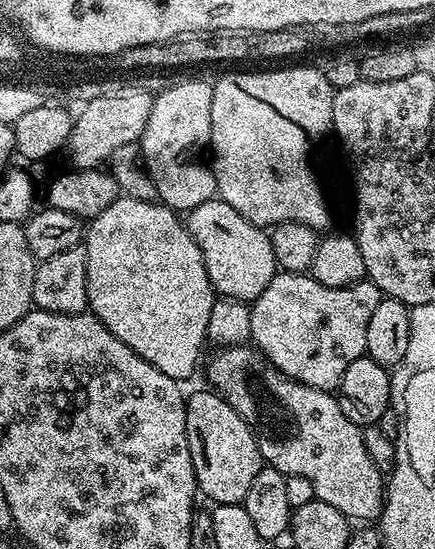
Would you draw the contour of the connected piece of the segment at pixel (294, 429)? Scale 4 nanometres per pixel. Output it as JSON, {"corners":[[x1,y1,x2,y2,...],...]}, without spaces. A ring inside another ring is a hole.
{"corners":[[252,344,230,345,218,348,216,352,205,369,209,376,208,384,227,403,231,403,231,407,235,407,235,411,239,411,239,415,251,427,259,443,262,462,275,467,286,477,303,475,303,479,307,479,311,487,315,487,316,500,329,503,354,522,357,520,361,521,357,523,369,523,372,522,369,521,372,517,373,520,380,518,385,504,386,478,367,453,362,426,351,423,351,419,343,415,343,407,339,407,336,396,323,389,307,387,302,381,283,375]]}

